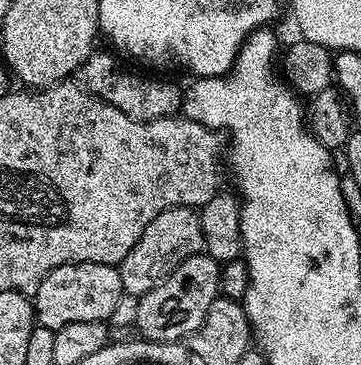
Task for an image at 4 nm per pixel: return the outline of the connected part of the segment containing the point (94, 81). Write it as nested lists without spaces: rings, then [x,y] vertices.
[[[92,51],[90,58],[79,67],[77,80],[85,91],[121,110],[126,116],[132,116],[134,120],[156,120],[162,116],[176,115],[180,111],[183,92],[177,85],[170,84],[167,80],[150,80],[147,76],[134,76],[131,72],[122,72],[115,65],[116,57],[110,51],[99,51]]]

